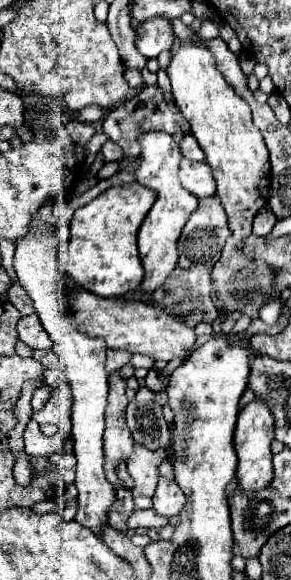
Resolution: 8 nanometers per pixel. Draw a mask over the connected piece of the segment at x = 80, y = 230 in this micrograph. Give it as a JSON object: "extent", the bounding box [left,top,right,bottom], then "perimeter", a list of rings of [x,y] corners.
{"extent":[66,183,156,297],"perimeter":[[[128,183],[128,185],[110,187],[104,193],[100,193],[96,199],[92,199],[88,205],[76,209],[72,217],[72,237],[70,237],[70,247],[68,247],[66,273],[80,287],[84,287],[86,291],[98,297],[120,297],[130,291],[136,291],[144,277],[144,269],[142,269],[138,247],[136,247],[136,235],[146,213],[152,209],[154,201],[156,201],[156,193],[152,189],[142,187],[138,183]]]}

